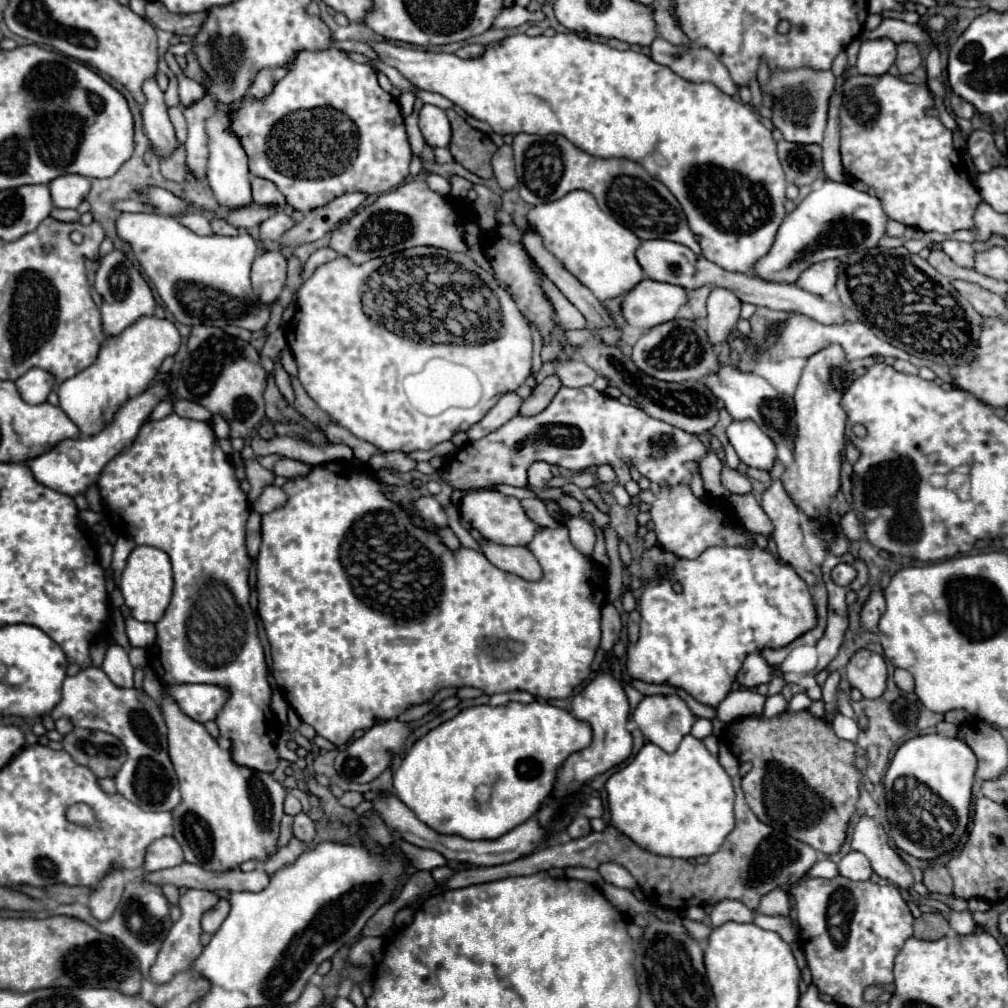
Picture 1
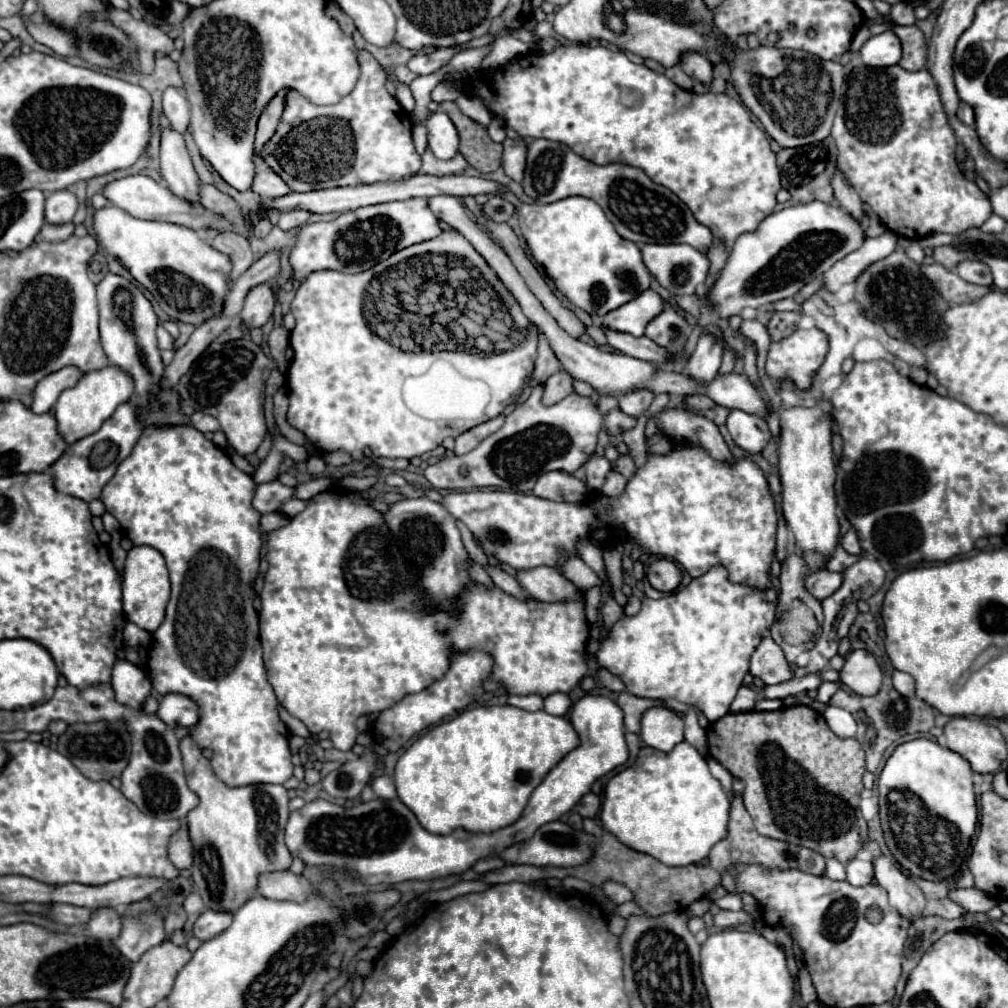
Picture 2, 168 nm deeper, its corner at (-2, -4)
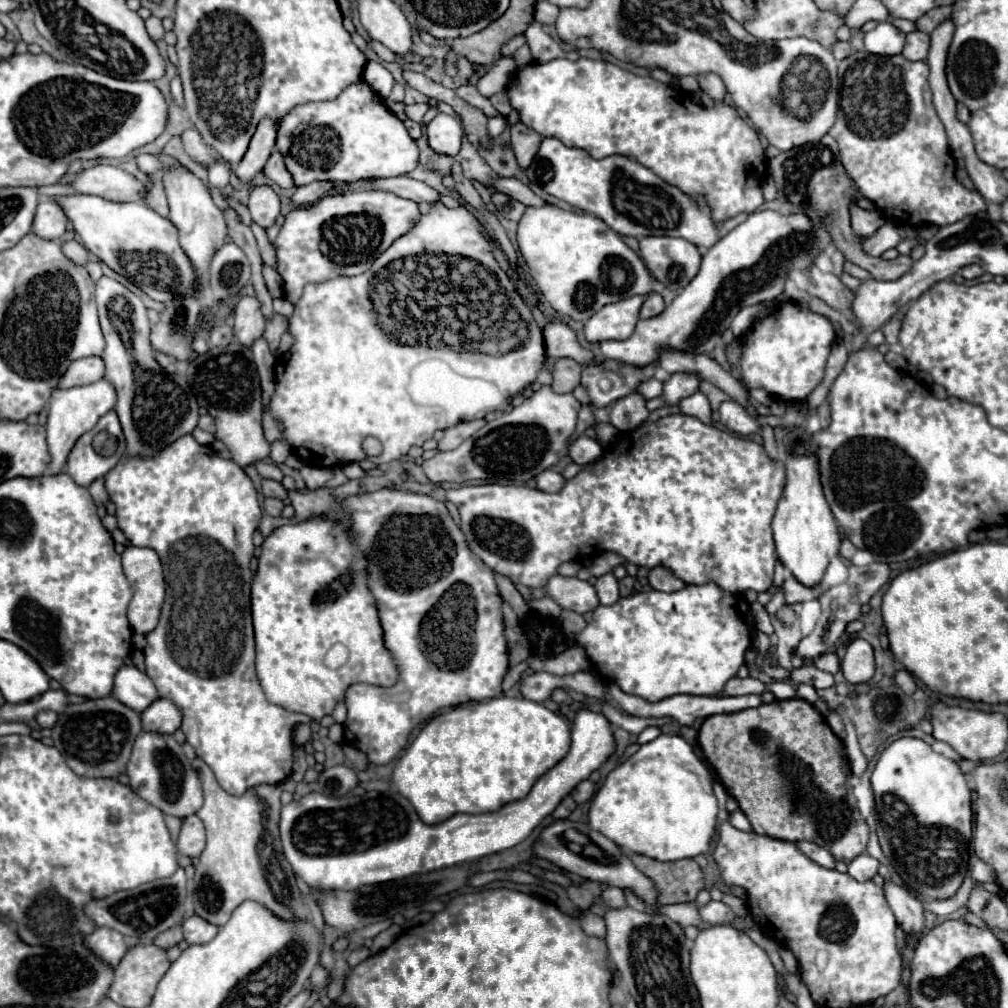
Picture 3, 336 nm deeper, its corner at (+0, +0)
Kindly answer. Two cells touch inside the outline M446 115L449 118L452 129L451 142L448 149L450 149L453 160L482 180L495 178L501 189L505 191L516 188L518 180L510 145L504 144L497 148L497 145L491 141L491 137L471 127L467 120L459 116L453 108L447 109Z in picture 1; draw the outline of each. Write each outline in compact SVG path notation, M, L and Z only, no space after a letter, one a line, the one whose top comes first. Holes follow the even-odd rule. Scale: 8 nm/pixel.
M453 108L447 109L446 115L452 129L448 149L453 160L482 180L494 178L491 160L497 145L491 141L491 137L471 127Z
M504 144L497 148L496 153L494 153L491 160L491 166L494 178L498 185L501 186L501 189L509 191L516 188L518 180L512 148L509 144Z

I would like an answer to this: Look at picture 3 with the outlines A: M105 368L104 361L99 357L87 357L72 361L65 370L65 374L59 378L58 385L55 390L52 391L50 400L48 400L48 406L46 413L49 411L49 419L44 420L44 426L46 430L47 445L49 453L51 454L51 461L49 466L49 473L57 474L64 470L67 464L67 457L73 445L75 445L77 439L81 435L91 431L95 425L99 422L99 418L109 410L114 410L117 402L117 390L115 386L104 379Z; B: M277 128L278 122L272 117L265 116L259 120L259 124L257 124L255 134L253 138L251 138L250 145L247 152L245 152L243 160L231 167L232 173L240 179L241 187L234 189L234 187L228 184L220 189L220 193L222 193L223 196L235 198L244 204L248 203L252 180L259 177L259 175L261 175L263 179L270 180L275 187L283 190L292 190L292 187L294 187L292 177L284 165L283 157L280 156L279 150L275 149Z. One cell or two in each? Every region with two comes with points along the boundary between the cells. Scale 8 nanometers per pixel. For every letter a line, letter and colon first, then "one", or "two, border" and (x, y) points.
A: two, border (103, 378), (68, 388), (56, 388)
B: two, border (275, 149), (267, 157), (266, 163), (261, 169), (261, 174)

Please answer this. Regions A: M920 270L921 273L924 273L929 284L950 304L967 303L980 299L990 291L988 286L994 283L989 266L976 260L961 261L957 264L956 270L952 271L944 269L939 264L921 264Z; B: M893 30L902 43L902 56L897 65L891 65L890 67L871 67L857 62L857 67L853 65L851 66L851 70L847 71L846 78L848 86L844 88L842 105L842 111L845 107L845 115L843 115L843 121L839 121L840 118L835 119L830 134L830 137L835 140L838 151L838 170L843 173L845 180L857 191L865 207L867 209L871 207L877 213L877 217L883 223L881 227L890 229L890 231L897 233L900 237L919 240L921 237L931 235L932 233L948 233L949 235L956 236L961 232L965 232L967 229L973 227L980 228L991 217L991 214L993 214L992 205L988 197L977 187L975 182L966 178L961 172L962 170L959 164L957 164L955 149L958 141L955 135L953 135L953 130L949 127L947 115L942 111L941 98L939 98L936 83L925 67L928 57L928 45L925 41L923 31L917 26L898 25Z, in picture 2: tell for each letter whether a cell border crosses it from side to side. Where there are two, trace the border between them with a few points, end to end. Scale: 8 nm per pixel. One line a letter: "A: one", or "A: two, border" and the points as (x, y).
A: two, border (956, 270), (968, 282), (987, 287)
B: two, border (898, 63), (908, 70), (918, 70), (925, 67)

